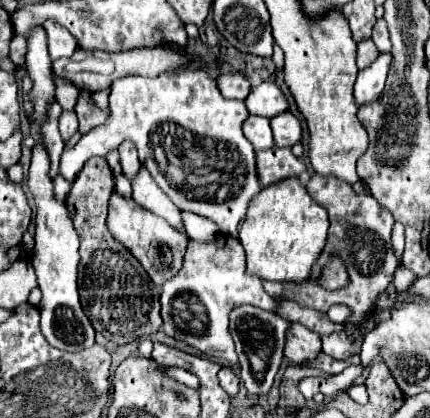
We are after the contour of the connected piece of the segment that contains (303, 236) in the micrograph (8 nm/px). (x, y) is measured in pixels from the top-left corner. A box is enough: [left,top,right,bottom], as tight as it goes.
[239,176,329,282]

